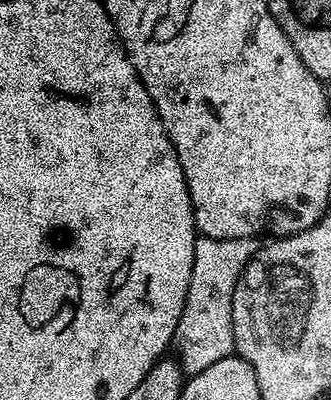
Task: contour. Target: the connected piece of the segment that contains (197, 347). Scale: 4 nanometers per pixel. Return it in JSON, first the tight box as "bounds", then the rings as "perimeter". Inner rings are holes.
{"bounds":[174,238,258,376],"perimeter":[[[197,238],[194,245],[194,273],[190,273],[190,289],[186,293],[186,305],[178,321],[174,351],[185,376],[197,375],[202,369],[210,369],[214,361],[222,361],[234,351],[232,328],[232,298],[244,266],[258,250],[256,239]]]}

